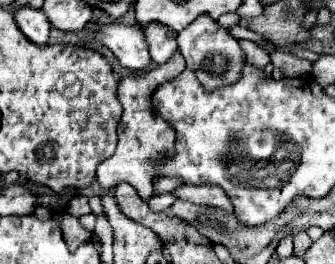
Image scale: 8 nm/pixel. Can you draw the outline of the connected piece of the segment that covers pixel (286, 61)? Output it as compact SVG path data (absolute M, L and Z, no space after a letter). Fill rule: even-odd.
M279 48L275 50L269 50L269 56L273 56L273 64L275 68L279 68L283 72L283 76L309 76L311 74L311 68L313 68L313 62L309 60L303 60L303 58L295 58Z

